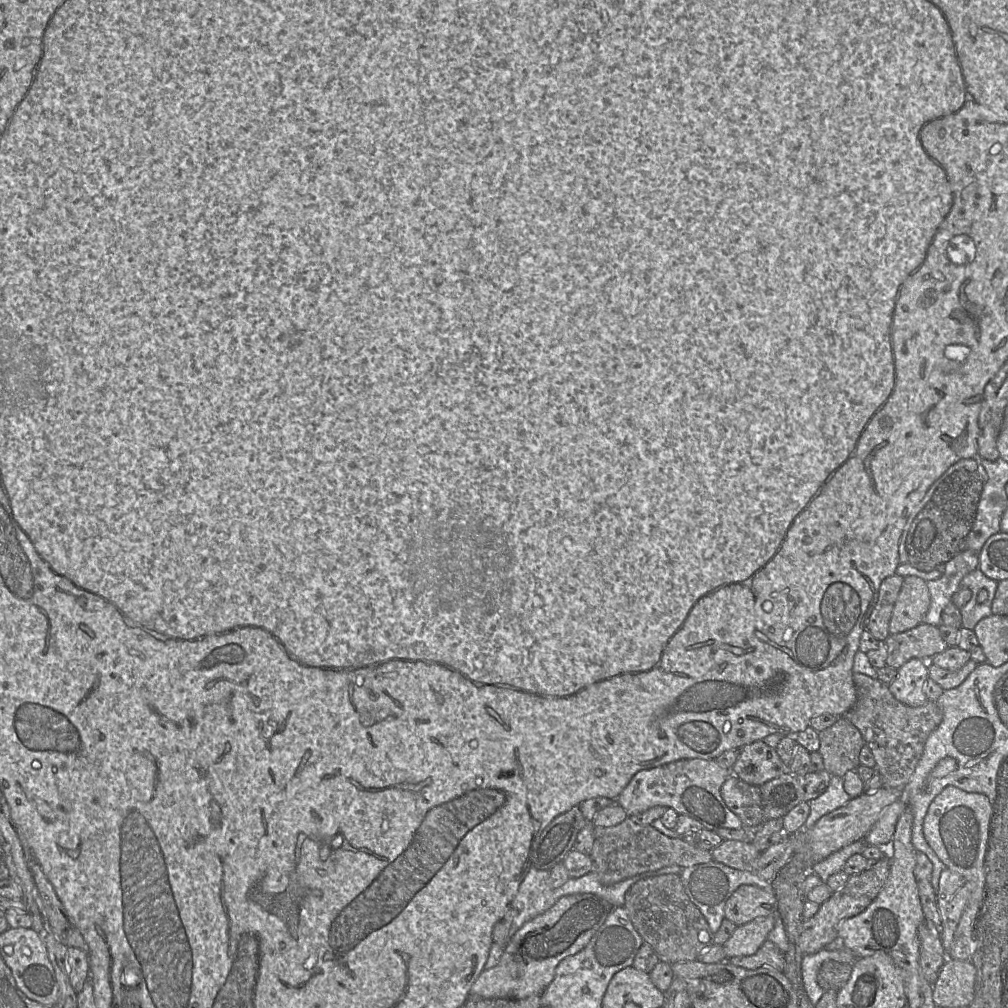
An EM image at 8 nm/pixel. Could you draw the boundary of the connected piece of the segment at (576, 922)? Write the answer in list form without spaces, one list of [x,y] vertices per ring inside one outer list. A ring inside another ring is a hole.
[[[590,893],[561,897],[550,909],[526,922],[509,939],[498,964],[484,969],[470,988],[470,995],[486,999],[524,999],[541,995],[554,978],[559,962],[582,950],[598,931],[614,907],[605,899]]]

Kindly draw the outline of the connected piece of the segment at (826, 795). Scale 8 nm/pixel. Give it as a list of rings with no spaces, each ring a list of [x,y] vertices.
[[[832,775],[825,791],[809,801],[810,812],[803,829],[810,829],[820,817],[843,806],[850,799],[843,787],[843,778]]]

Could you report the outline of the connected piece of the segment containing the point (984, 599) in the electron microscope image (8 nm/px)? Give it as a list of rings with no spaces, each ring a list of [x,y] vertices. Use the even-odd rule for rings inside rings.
[[[977,568],[961,580],[961,587],[971,590],[970,600],[960,608],[962,627],[973,630],[982,618],[992,615],[991,604],[997,589],[998,581],[983,574]]]

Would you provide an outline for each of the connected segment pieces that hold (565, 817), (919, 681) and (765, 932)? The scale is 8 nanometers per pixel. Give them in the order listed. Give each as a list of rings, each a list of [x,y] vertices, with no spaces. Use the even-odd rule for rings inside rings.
[[[578,806],[555,817],[532,842],[531,867],[550,870],[573,850],[579,831],[588,823]]]
[[[913,658],[897,669],[897,676],[888,688],[898,701],[912,707],[922,706],[929,701],[924,693],[929,677],[926,661]]]
[[[777,914],[757,917],[736,927],[731,937],[722,945],[726,958],[750,956],[758,951],[768,939],[774,927]]]

